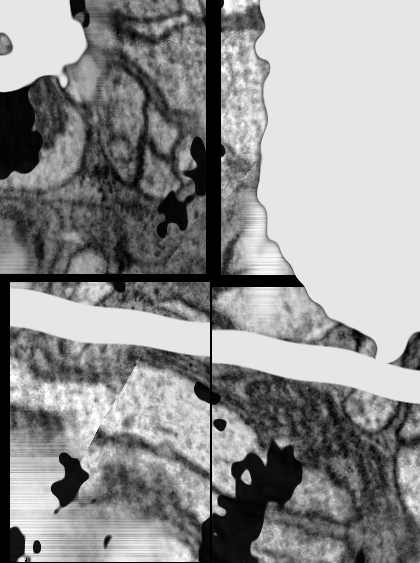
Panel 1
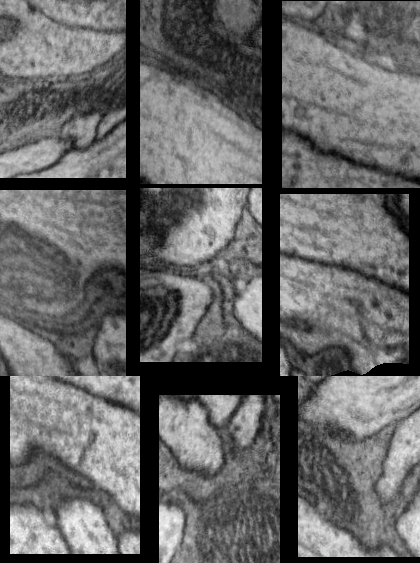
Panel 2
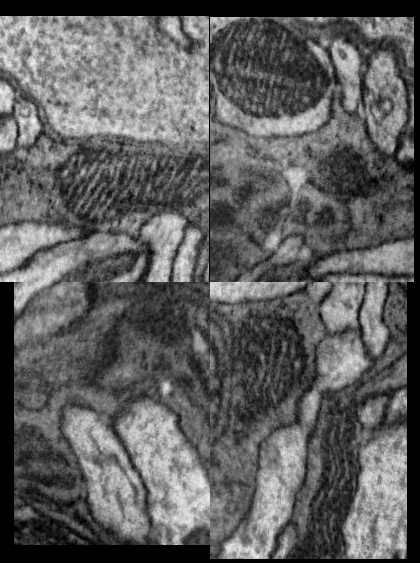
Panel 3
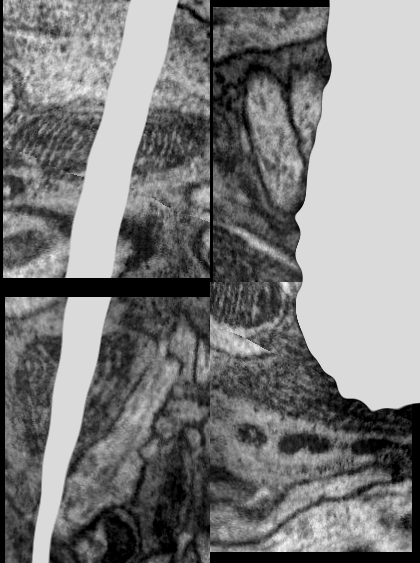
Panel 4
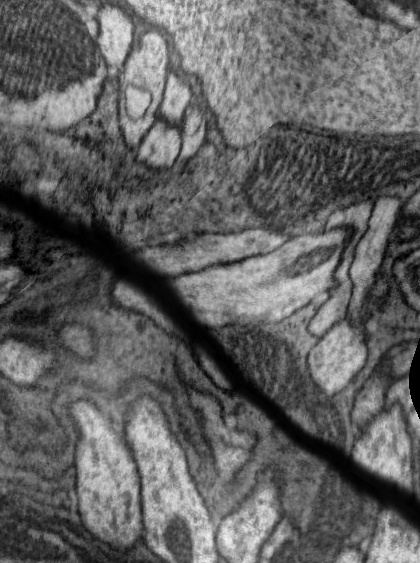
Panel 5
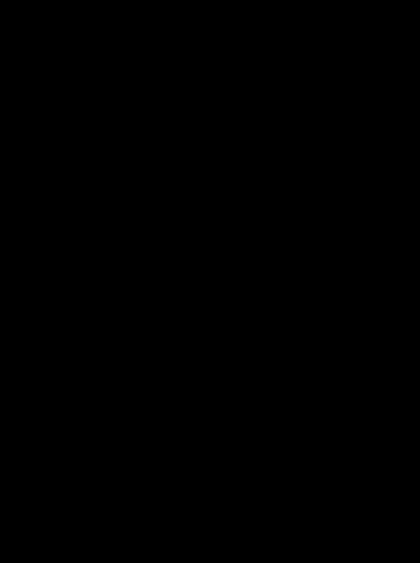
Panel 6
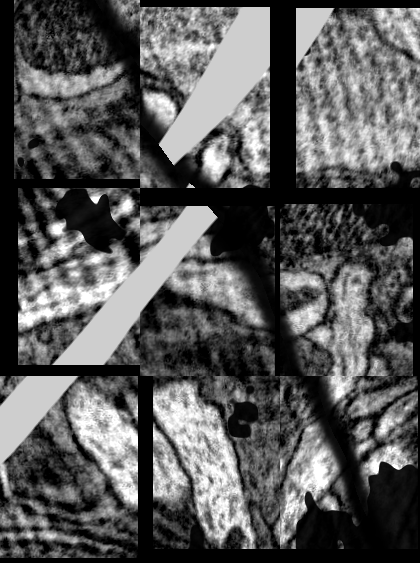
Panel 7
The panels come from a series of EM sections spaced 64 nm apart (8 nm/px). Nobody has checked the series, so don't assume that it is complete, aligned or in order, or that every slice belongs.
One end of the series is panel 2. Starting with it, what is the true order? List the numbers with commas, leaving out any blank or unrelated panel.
2, 1, 5, 3, 7, 4

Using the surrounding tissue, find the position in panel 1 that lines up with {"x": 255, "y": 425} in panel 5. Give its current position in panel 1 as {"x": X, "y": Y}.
{"x": 273, "y": 519}

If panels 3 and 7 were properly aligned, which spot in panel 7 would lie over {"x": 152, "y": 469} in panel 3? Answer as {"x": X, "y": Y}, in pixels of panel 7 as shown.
{"x": 198, "y": 469}

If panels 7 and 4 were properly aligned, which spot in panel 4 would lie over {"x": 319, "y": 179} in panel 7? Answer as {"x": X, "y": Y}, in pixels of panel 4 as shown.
{"x": 63, "y": 109}

